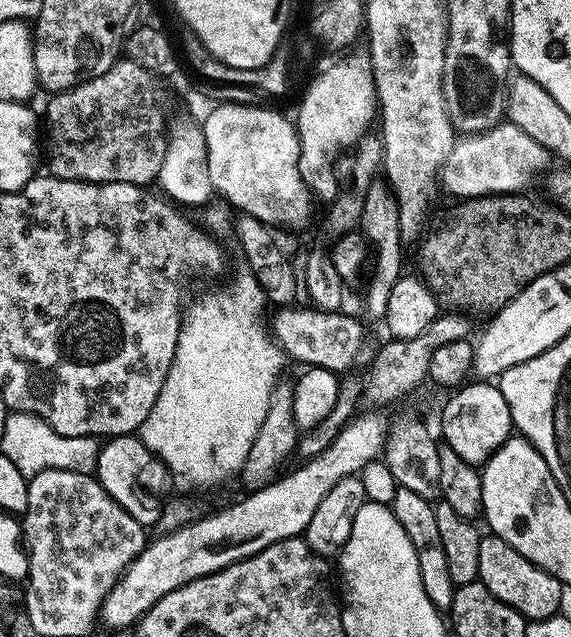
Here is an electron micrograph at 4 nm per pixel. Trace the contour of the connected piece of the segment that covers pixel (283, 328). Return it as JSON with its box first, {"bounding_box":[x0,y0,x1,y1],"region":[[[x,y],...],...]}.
{"bounding_box":[279,308,363,374],"region":[[[287,308],[279,314],[279,337],[283,352],[301,362],[306,367],[327,369],[338,374],[348,368],[359,354],[363,342],[363,330],[360,324],[344,311],[329,311],[316,308]]]}

